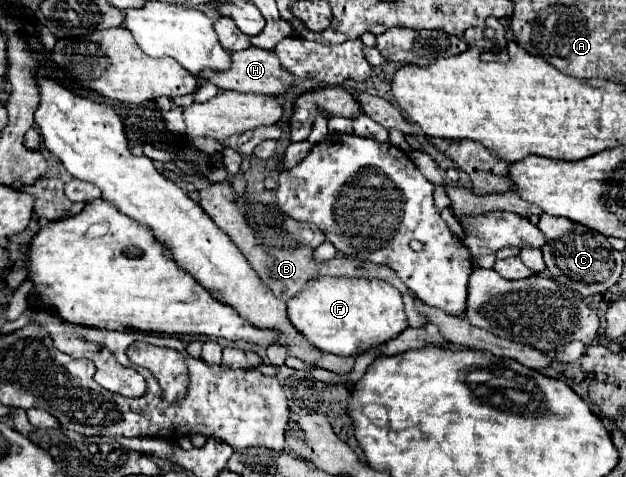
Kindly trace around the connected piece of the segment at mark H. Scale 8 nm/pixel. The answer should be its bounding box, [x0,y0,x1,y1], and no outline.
[211,46,293,94]

